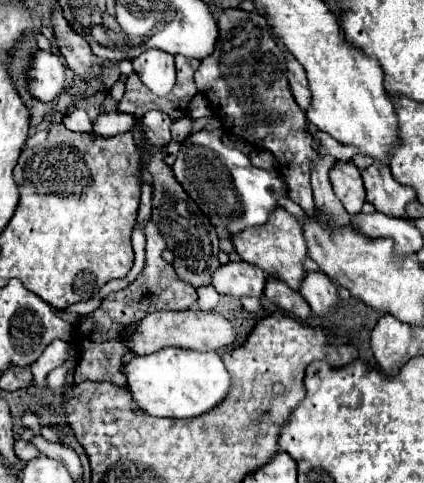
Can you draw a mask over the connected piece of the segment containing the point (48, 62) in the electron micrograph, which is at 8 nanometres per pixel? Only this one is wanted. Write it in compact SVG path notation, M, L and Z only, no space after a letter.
M37 50L31 58L31 64L27 66L29 92L39 100L49 102L63 92L63 84L65 84L65 66L61 58L51 52Z

